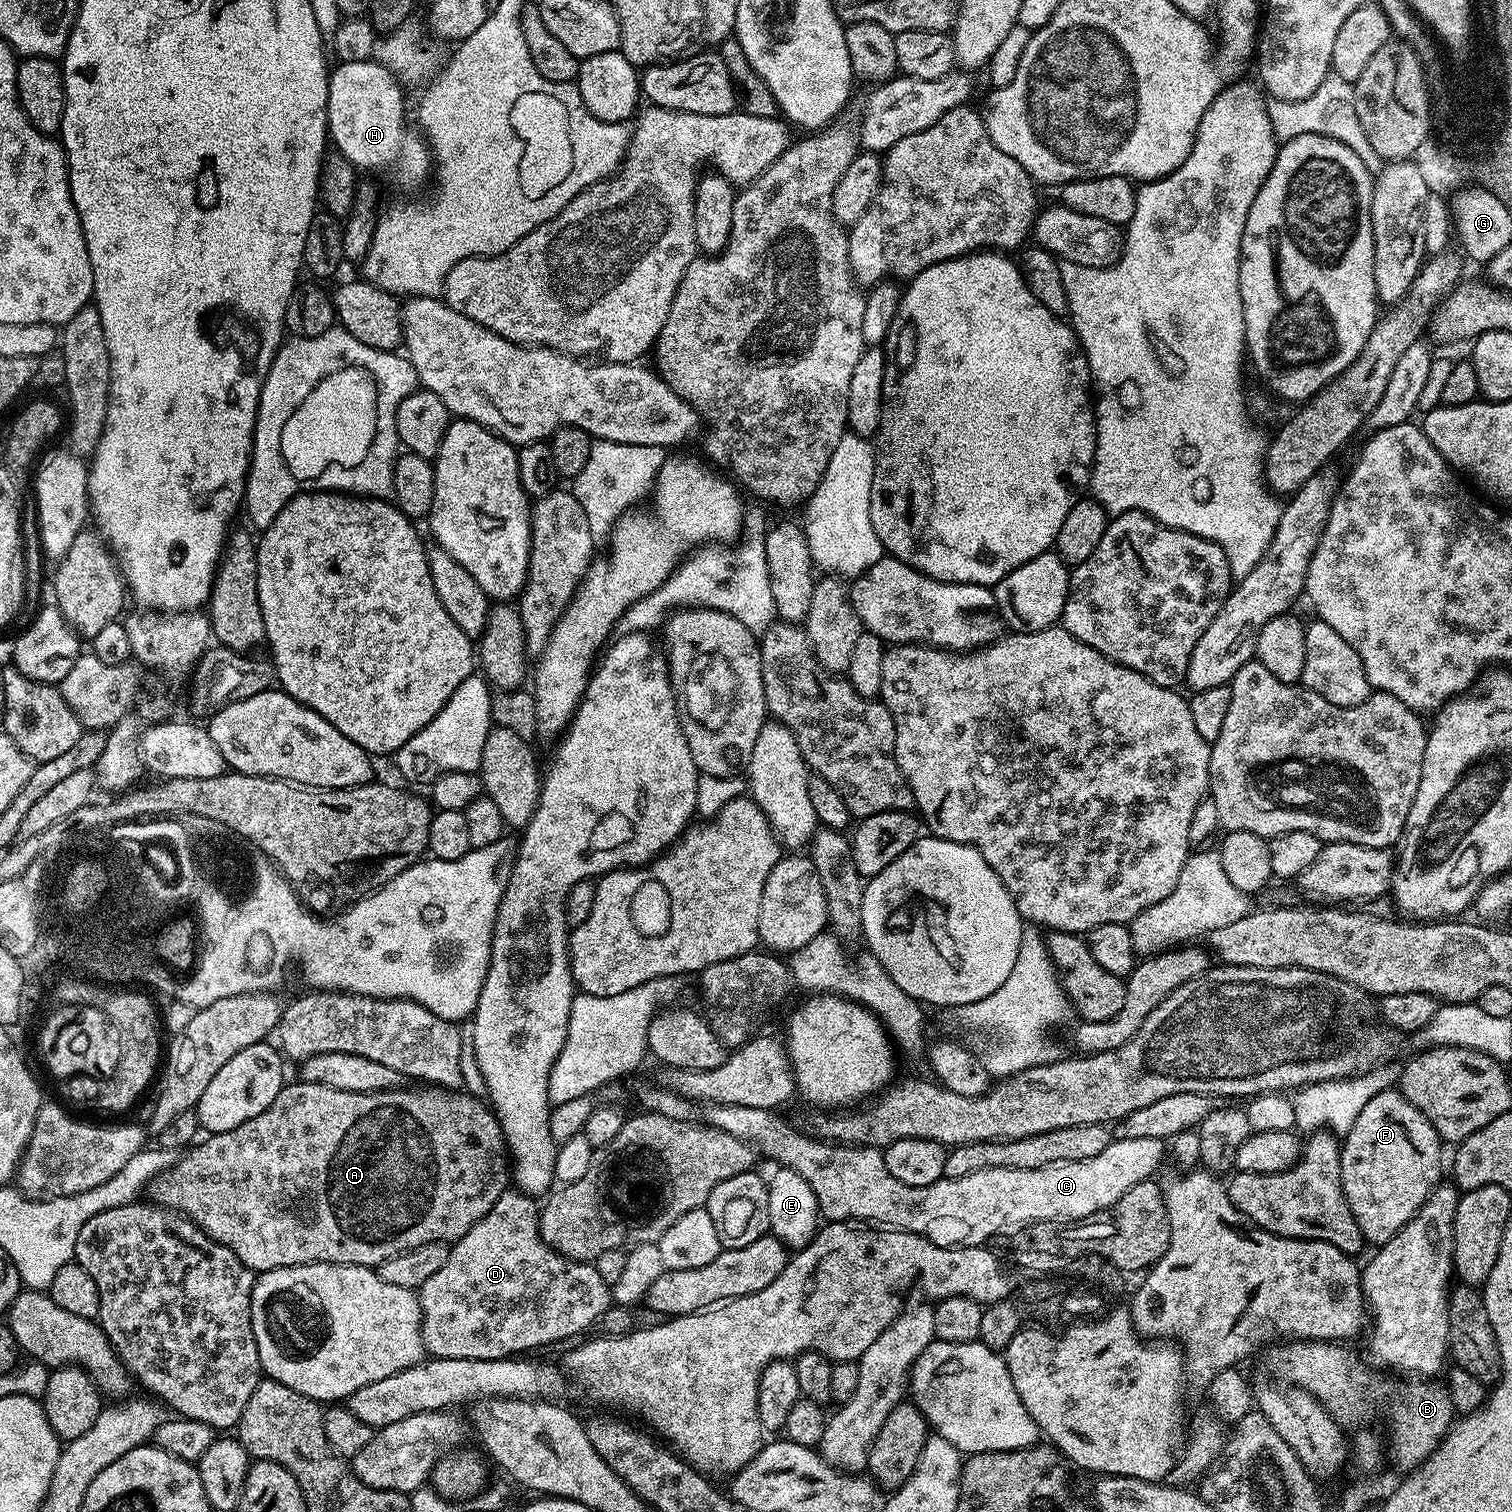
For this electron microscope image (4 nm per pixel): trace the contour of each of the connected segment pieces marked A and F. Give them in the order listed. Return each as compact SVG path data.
M285 1083L278 1098L274 1098L274 1102L270 1102L270 1106L258 1114L258 1118L250 1118L250 1122L242 1122L242 1126L234 1126L234 1130L213 1132L204 1138L208 1140L193 1143L172 1167L148 1183L147 1199L191 1218L207 1236L234 1250L245 1266L259 1274L299 1264L375 1266L386 1258L414 1250L414 1246L426 1246L426 1242L454 1242L488 1213L501 1194L509 1191L510 1156L506 1151L504 1132L496 1120L496 1113L483 1099L464 1090L445 1090L439 1086L416 1086L413 1092L407 1086L401 1086L370 1094L354 1094L350 1090L334 1090L325 1084L295 1083Z
M1389 1090L1374 1094L1362 1114L1358 1114L1354 1126L1350 1126L1347 1136L1340 1145L1340 1165L1342 1166L1342 1190L1346 1194L1346 1202L1350 1206L1350 1214L1354 1214L1354 1222L1358 1222L1358 1230L1362 1230L1365 1241L1369 1245L1385 1244L1426 1202L1426 1198L1437 1184L1440 1176L1440 1135L1434 1126L1402 1095L1398 1090Z

